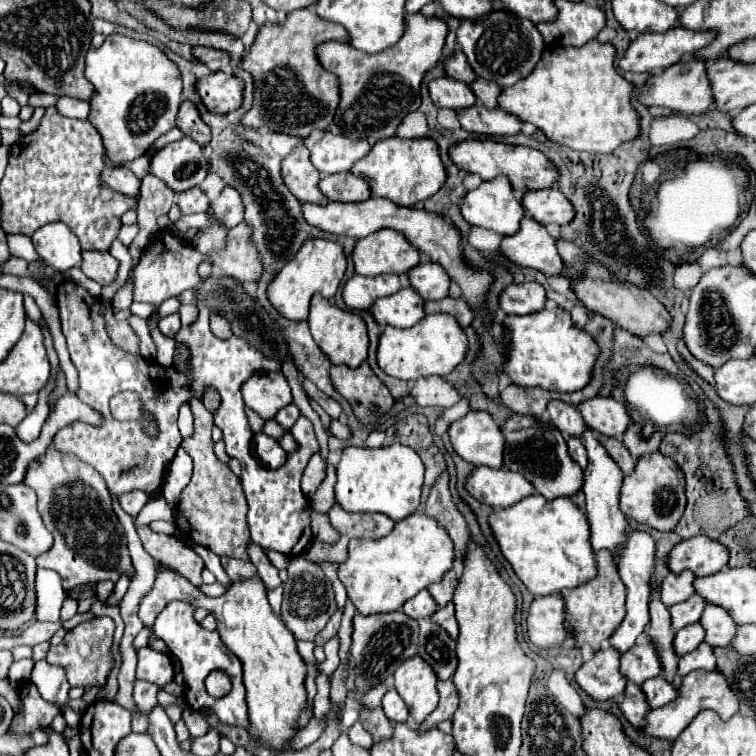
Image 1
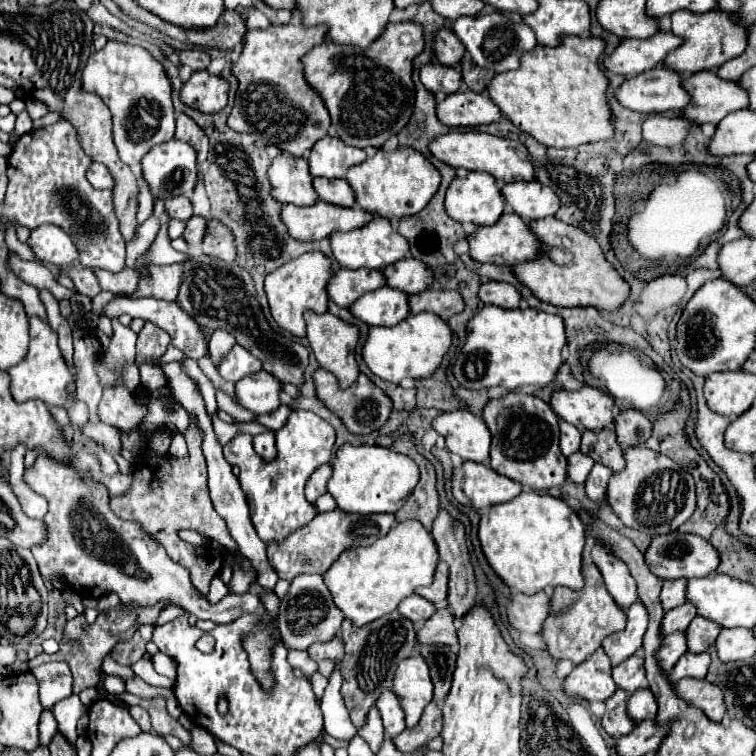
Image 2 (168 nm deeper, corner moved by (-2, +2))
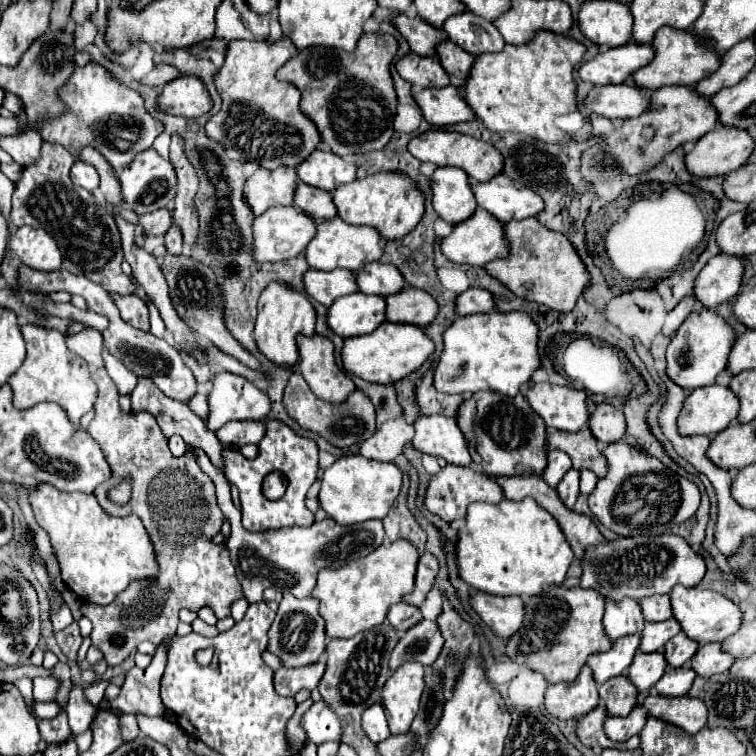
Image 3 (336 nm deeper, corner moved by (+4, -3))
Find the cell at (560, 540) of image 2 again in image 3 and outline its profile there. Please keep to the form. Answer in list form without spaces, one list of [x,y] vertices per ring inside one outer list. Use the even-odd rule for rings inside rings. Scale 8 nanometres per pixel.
[[[531,497],[523,501],[503,499],[497,505],[473,503],[467,509],[465,525],[459,529],[455,551],[459,577],[465,583],[503,597],[539,595],[545,587],[563,583],[573,561],[573,551],[553,515],[537,507]]]

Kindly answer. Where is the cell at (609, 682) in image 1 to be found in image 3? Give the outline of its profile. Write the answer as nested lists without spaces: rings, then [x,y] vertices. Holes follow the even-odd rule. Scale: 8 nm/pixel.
[[[587,665],[573,683],[551,685],[545,693],[545,709],[557,719],[579,719],[599,703],[597,683]]]

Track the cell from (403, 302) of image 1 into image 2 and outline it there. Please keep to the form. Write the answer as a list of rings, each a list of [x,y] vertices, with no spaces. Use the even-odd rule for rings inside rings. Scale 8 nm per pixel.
[[[383,286],[363,294],[351,306],[351,312],[369,326],[397,326],[397,322],[411,314],[409,296],[401,294],[401,290],[393,290],[391,286]]]

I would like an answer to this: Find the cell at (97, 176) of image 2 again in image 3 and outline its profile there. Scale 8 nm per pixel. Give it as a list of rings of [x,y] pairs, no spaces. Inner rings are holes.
[[[83,161],[73,163],[71,181],[87,191],[95,191],[99,187],[99,175],[97,175],[95,167],[91,167],[89,163],[83,163]]]

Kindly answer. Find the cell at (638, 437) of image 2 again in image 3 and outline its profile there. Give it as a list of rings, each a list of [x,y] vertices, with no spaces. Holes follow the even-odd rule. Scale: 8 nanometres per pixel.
[[[597,403],[595,409],[597,411],[589,415],[589,429],[595,435],[595,439],[603,445],[621,441],[625,435],[623,411],[611,403]]]

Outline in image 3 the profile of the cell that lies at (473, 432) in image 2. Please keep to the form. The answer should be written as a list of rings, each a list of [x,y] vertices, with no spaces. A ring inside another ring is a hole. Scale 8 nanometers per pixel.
[[[421,415],[413,423],[415,437],[411,445],[427,455],[443,457],[453,465],[469,465],[471,455],[467,441],[453,417]]]

